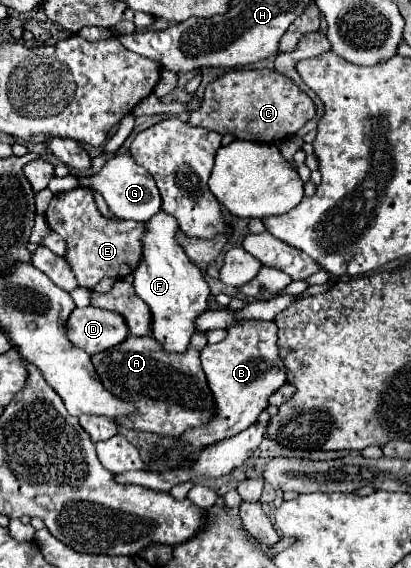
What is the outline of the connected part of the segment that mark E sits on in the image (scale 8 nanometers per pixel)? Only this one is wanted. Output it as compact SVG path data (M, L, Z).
M76 187L74 191L54 195L46 217L52 231L56 231L68 243L66 259L70 261L80 287L92 289L102 277L122 279L136 269L142 255L140 235L144 231L144 223L120 219L110 221L102 217L94 201L94 191L86 187Z

